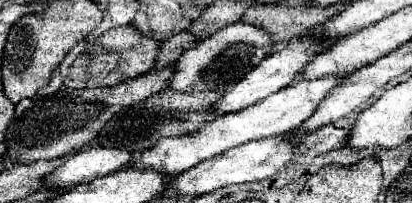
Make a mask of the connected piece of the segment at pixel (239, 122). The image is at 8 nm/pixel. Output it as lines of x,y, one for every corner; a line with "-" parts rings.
331,74
331,76
323,76
319,80
297,80
295,84
289,84
285,88
281,88
279,92
267,96
265,100
261,100
259,104
253,104
251,108
219,116
217,120
205,124
205,128
201,128
199,132
195,132
191,136
159,140
153,148
143,150
141,154
137,154
135,160
129,166
155,168
155,170
163,168
169,174
181,174
181,172
197,166
199,162
203,162
207,158
213,158
219,152
231,150
231,148
235,148
239,144
245,144
245,142
251,142
251,140
259,140
263,136
275,136
279,132
295,130
295,128
299,128
299,124
303,124
315,112
319,102
333,88
337,88
345,78
347,78
347,74

